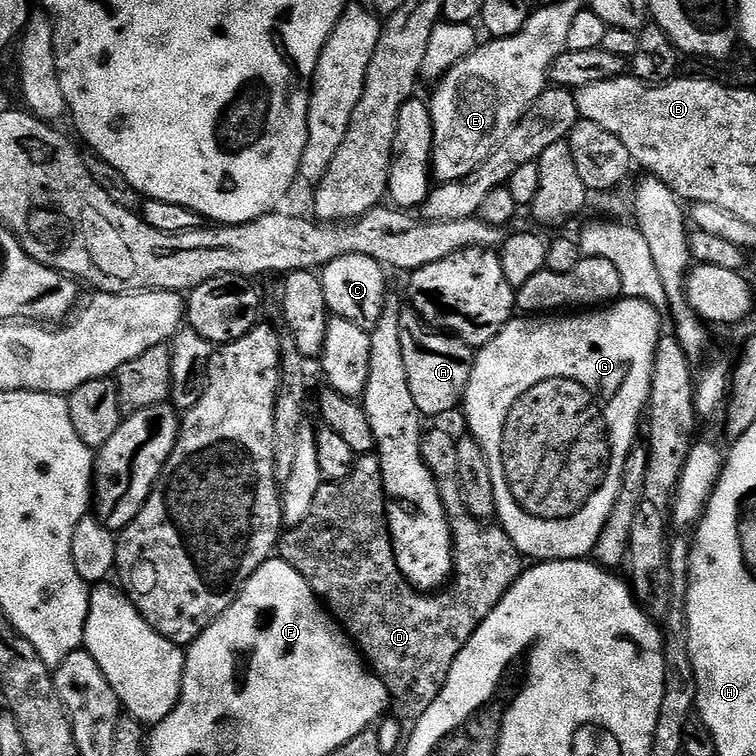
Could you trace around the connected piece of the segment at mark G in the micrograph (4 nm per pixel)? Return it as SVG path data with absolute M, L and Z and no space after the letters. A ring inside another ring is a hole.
M621 298L603 310L584 310L579 314L548 314L543 318L520 318L524 320L513 318L490 343L475 353L470 382L464 391L462 413L464 412L464 420L476 439L473 441L484 451L484 457L490 466L490 482L494 486L496 503L495 519L525 557L533 556L533 561L536 562L578 560L587 557L598 542L598 534L602 534L602 526L606 526L606 518L610 518L610 510L614 510L614 502L620 493L624 463L638 440L636 427L639 424L641 427L642 417L648 407L656 347L662 335L660 318L661 313L654 305L642 299L627 298Z

